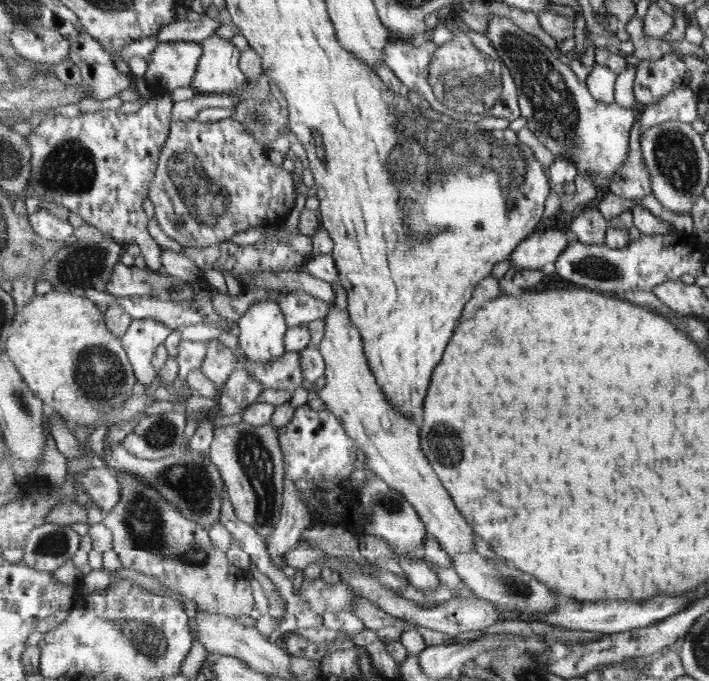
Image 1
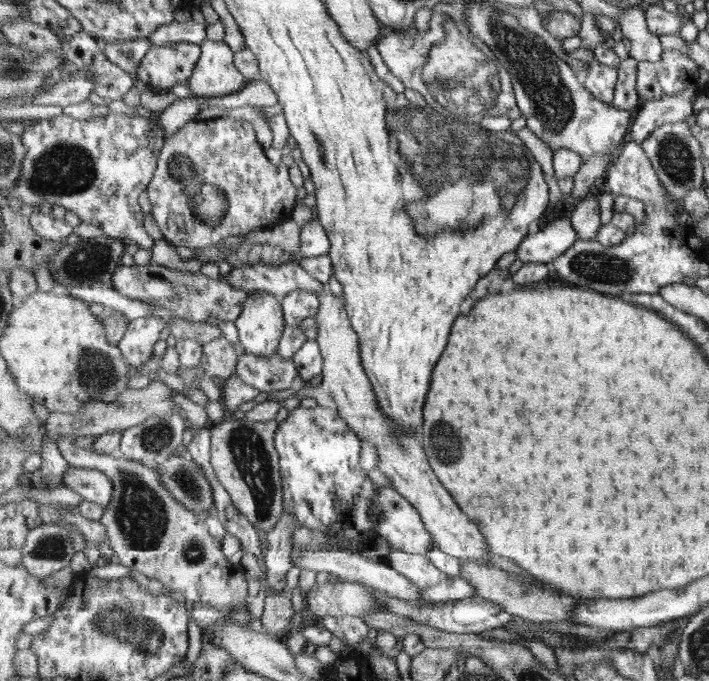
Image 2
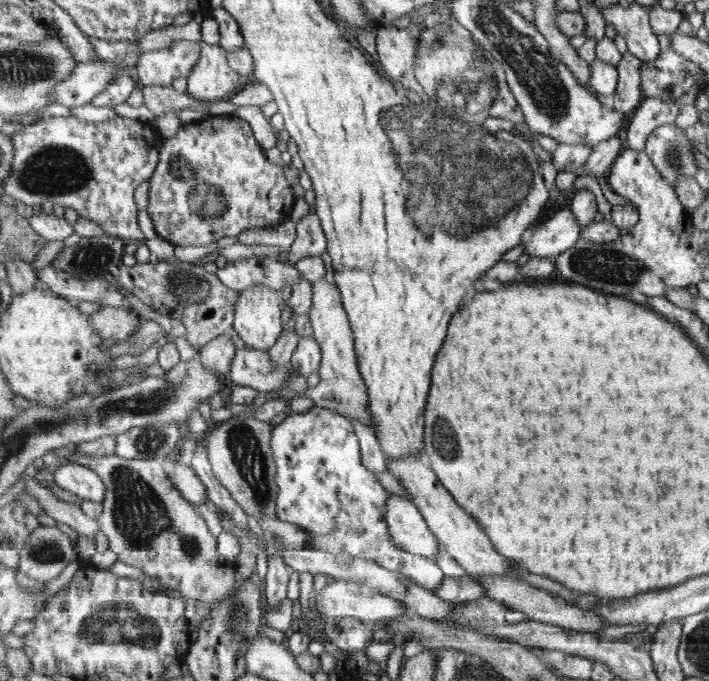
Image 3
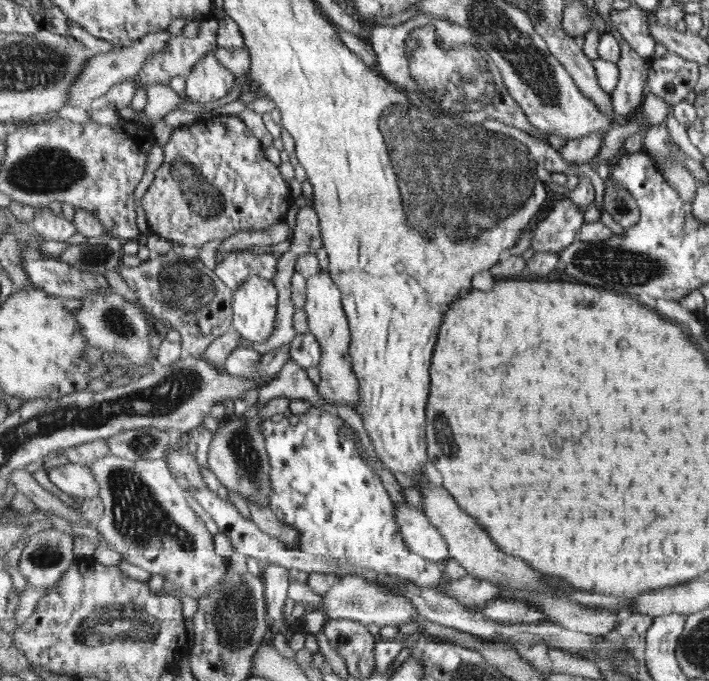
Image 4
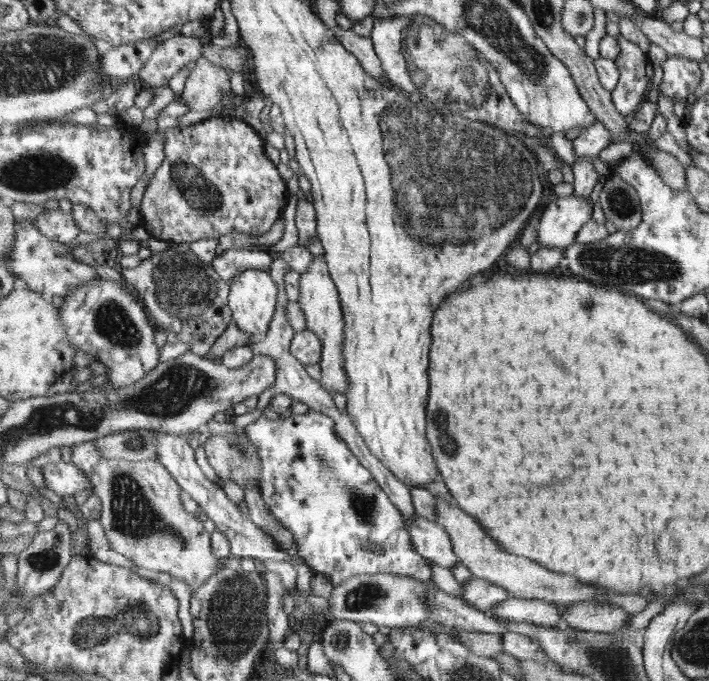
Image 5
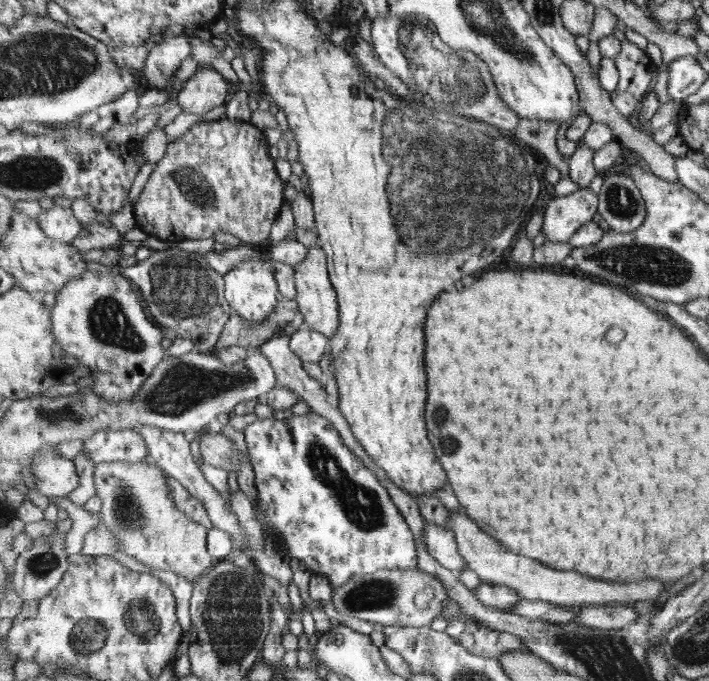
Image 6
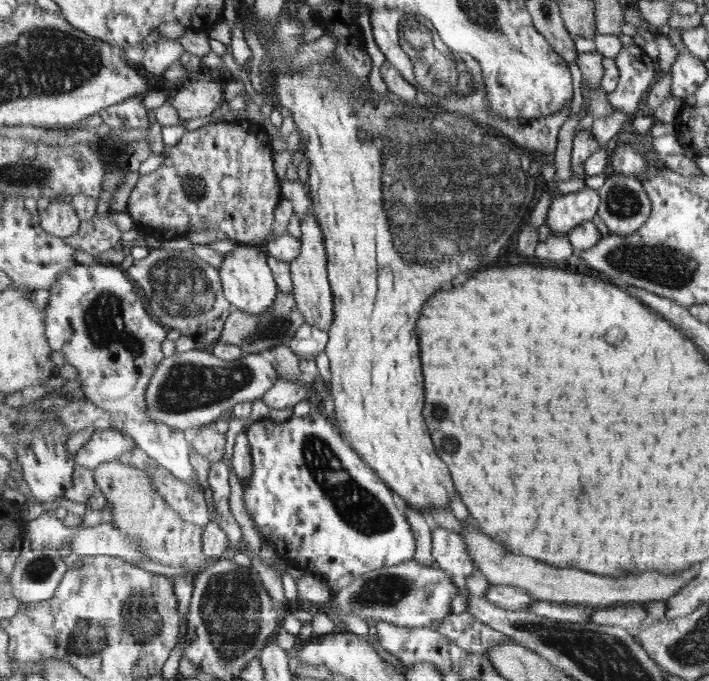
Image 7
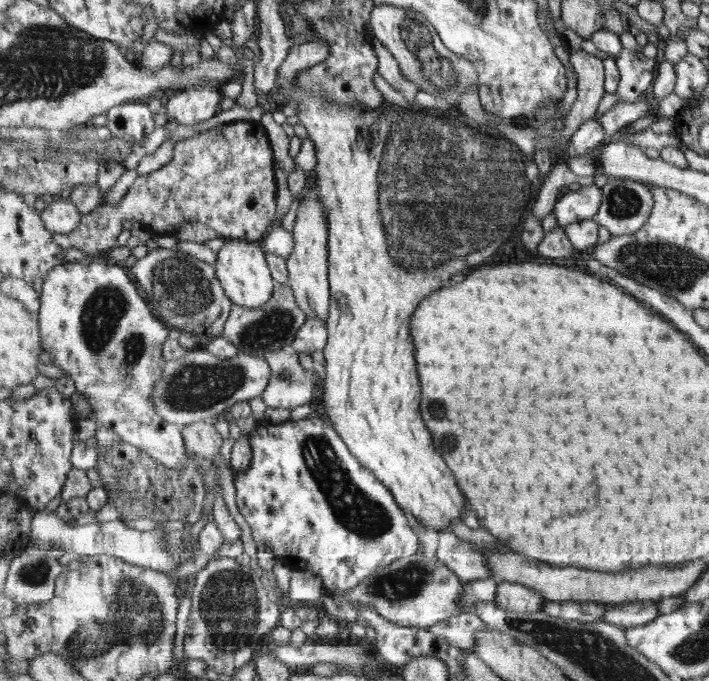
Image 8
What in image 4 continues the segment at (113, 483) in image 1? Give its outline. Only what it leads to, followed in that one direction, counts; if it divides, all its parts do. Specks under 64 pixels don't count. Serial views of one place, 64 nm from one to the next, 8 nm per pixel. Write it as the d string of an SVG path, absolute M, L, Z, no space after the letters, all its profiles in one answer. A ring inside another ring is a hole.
M67 461L48 472L49 480L63 493L73 498L97 498L101 495L101 486L97 483L91 468Z

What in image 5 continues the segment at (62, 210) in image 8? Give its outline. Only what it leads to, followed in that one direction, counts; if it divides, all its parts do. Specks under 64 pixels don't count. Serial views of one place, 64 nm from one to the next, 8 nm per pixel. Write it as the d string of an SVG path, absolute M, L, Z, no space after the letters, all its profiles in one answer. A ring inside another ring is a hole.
M60 210L40 214L33 224L51 241L65 244L72 244L82 231L72 214L63 213Z

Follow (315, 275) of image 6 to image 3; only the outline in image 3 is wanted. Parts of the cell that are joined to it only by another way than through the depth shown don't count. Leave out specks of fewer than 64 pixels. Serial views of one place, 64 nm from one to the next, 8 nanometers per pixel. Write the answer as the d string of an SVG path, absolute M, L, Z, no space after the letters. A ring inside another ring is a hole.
M325 279L313 283L313 308L309 316L314 337L322 348L322 362L318 372L321 380L314 388L305 391L304 396L314 401L317 407L341 413L352 422L359 421L375 434L376 421L369 406L368 384L361 375L357 361L356 336L344 307L342 292L337 285L330 284Z

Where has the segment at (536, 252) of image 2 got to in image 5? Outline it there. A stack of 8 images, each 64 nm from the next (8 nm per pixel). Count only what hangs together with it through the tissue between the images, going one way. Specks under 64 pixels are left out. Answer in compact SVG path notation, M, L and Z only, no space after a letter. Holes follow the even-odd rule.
M571 194L551 202L539 222L538 243L543 248L567 248L577 241L577 233L592 219L589 198Z

